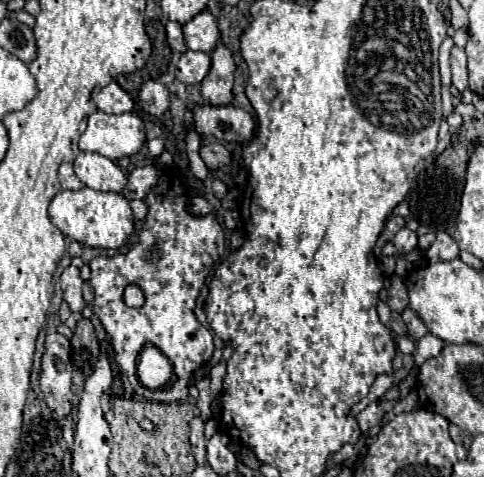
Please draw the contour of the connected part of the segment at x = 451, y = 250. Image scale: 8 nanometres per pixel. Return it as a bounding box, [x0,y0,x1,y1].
[426,232,460,262]

